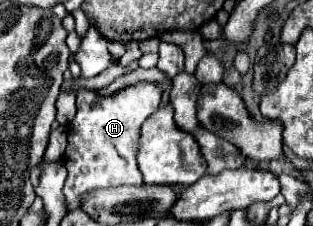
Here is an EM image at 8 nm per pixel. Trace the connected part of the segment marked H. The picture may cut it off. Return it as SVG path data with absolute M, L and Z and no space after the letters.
M135 84L107 98L97 98L93 90L77 92L77 114L67 126L69 148L65 152L69 176L63 192L69 210L79 208L85 192L121 184L143 184L135 162L135 138L139 138L139 126L159 108L159 102L161 90L151 84Z

